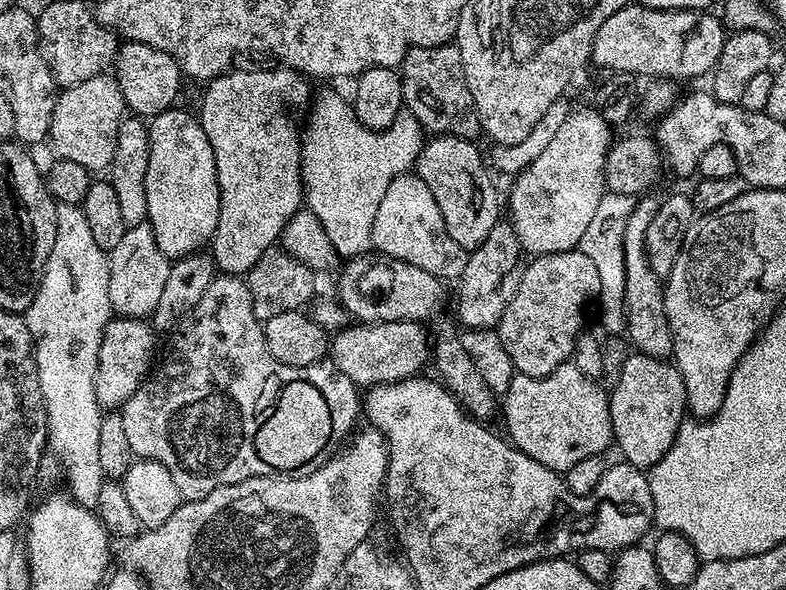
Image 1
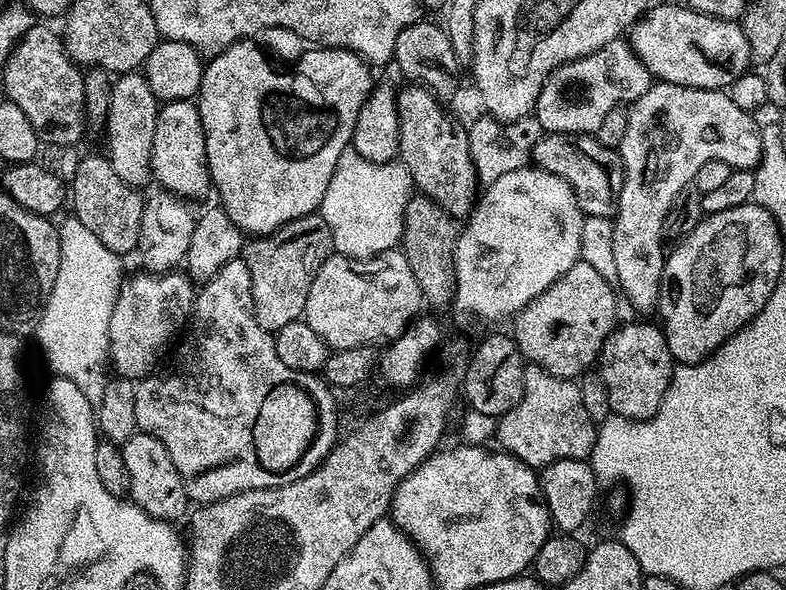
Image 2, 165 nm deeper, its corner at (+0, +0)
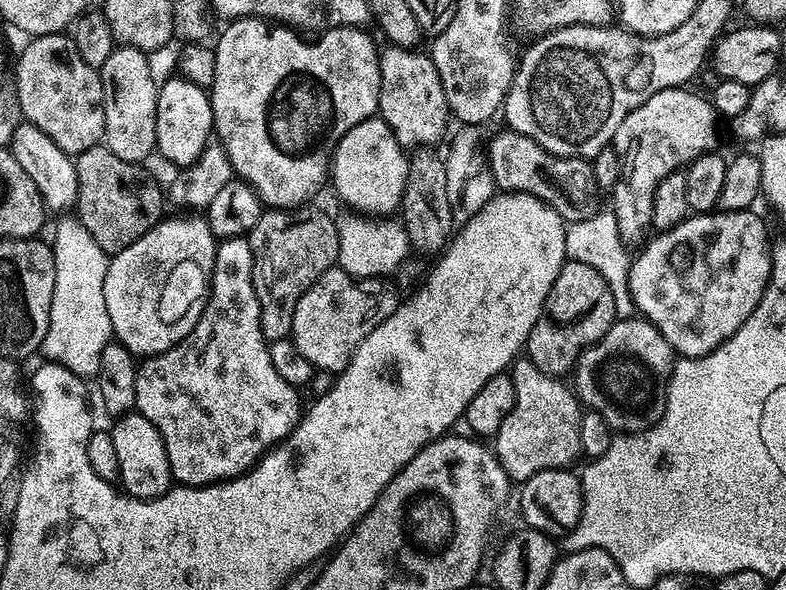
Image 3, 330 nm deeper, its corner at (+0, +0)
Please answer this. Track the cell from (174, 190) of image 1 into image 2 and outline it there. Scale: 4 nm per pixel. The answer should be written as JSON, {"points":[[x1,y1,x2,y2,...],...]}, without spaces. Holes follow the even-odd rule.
{"points":[[169,100,161,107,154,130,152,174,163,191,177,198,200,196,210,188,202,118,199,107,192,100]]}

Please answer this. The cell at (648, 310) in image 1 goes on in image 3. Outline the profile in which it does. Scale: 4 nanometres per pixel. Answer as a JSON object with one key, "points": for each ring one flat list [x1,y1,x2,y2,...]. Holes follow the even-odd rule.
{"points":[[687,87,662,90,646,102,642,102,642,106,638,106,630,114,626,114,622,126,618,126,614,147,620,153,623,164,619,180,616,181,614,191,611,193,613,196,610,211,616,215,618,234,622,234,622,242,626,245,640,246,645,243,652,223,652,195,657,186,672,172,687,169,688,165,693,164,702,154,717,151,718,113,707,95,699,96,696,92,688,91]]}

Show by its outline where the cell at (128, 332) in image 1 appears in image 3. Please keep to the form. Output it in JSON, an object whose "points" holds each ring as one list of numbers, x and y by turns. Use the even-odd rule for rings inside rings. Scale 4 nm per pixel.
{"points":[[161,219,145,236,138,238,138,242,126,246,126,250,115,253,108,261,104,283,106,314,110,314,113,337,137,358,156,356,181,344,194,330,208,301,217,237,209,230,207,219,168,219]]}

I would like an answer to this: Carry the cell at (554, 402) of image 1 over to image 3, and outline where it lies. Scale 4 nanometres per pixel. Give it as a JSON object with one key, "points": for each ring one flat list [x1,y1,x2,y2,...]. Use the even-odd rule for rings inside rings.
{"points":[[527,358,517,359,511,365,510,375,516,387,516,405,510,410,510,414,506,414,502,426,494,437,494,451,502,470,508,475,509,481,523,482,542,470,568,468,571,460,581,455,578,426,582,405,577,393,569,385,568,389,563,379,547,376,545,372,535,368,532,361]]}

